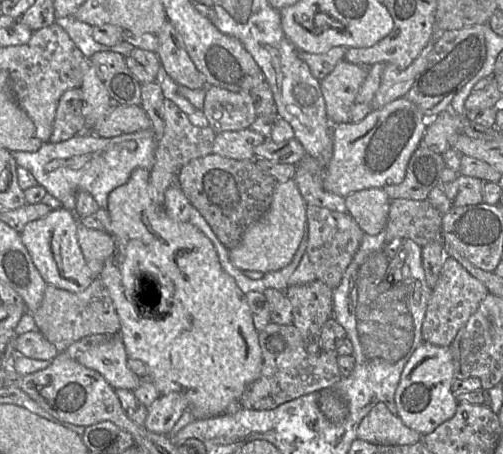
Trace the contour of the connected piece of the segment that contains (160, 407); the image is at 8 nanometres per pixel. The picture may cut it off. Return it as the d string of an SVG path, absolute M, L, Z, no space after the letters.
M161 394L149 408L144 426L153 433L168 436L186 409L187 400L183 395Z

